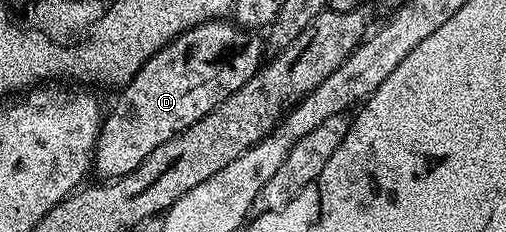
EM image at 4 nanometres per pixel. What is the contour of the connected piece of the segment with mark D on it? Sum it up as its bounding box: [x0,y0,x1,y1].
[93,19,264,181]

